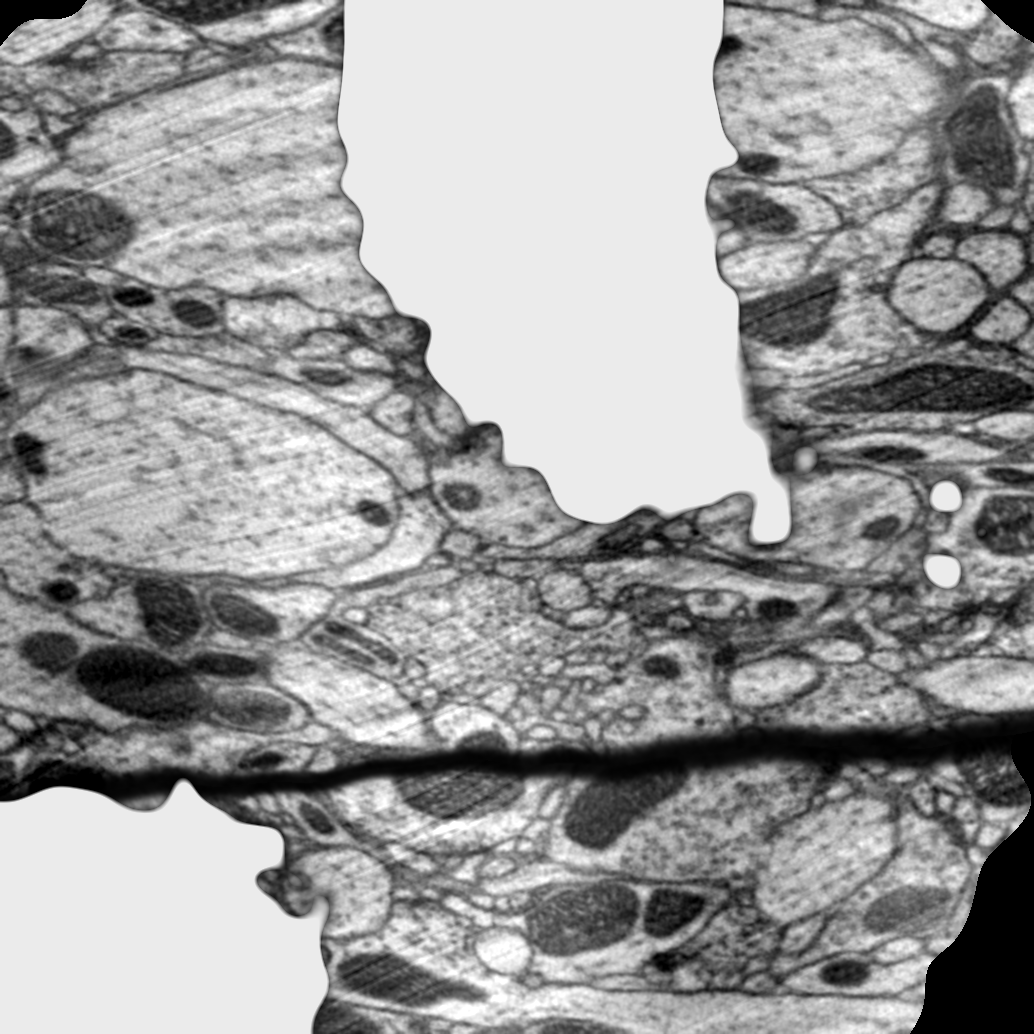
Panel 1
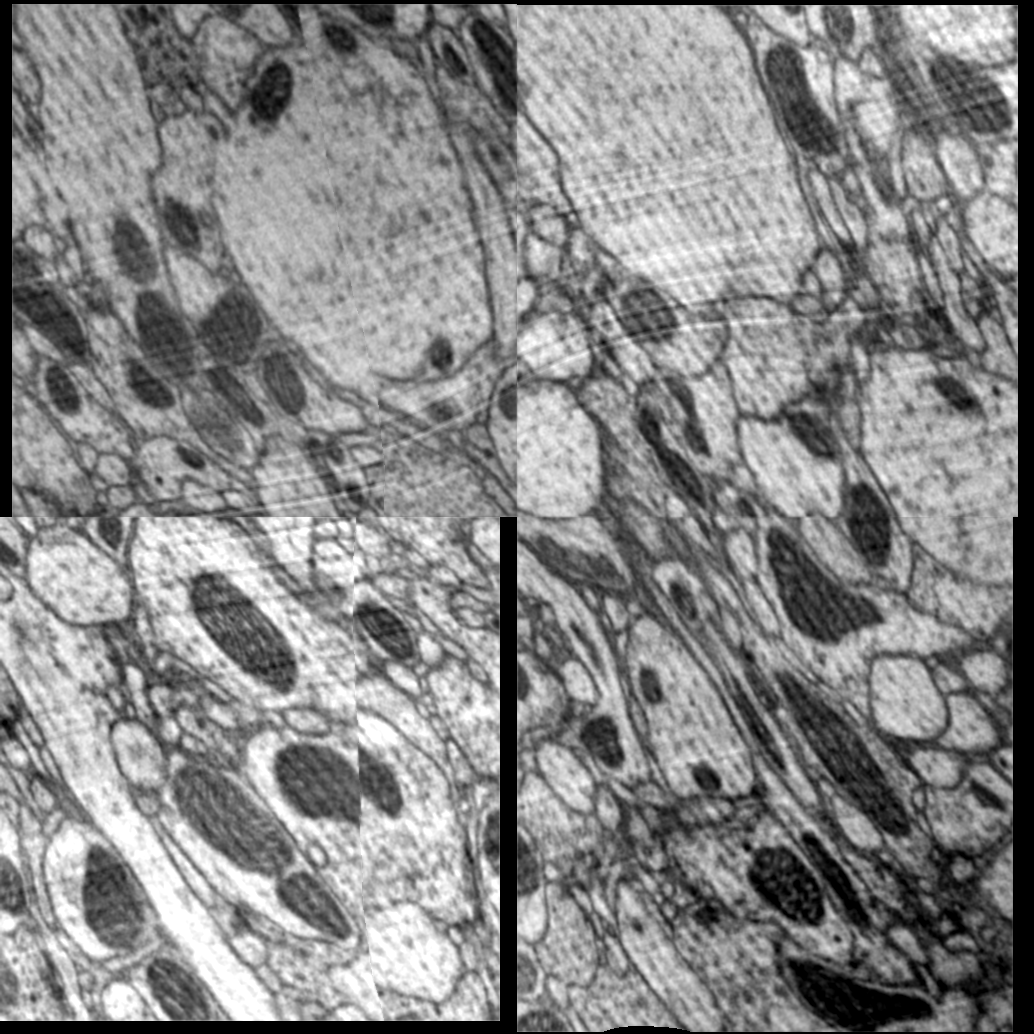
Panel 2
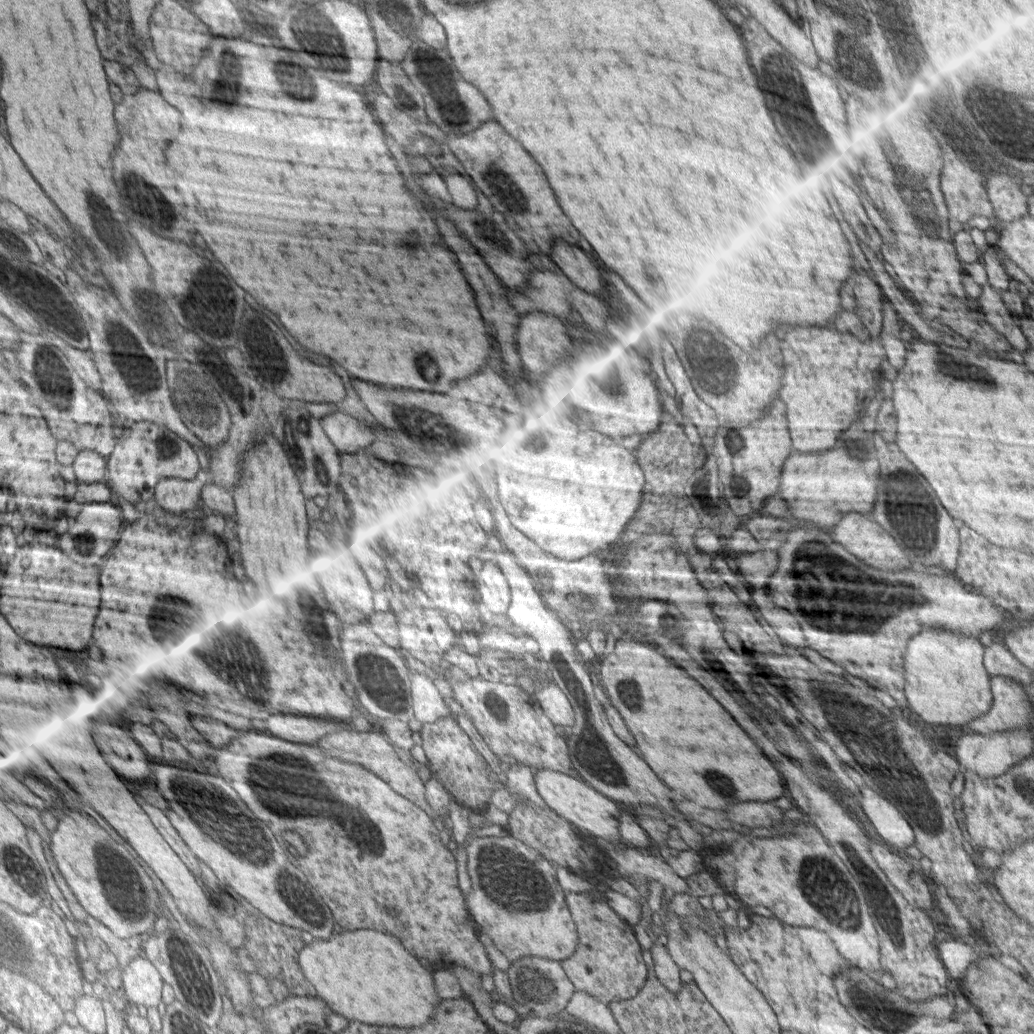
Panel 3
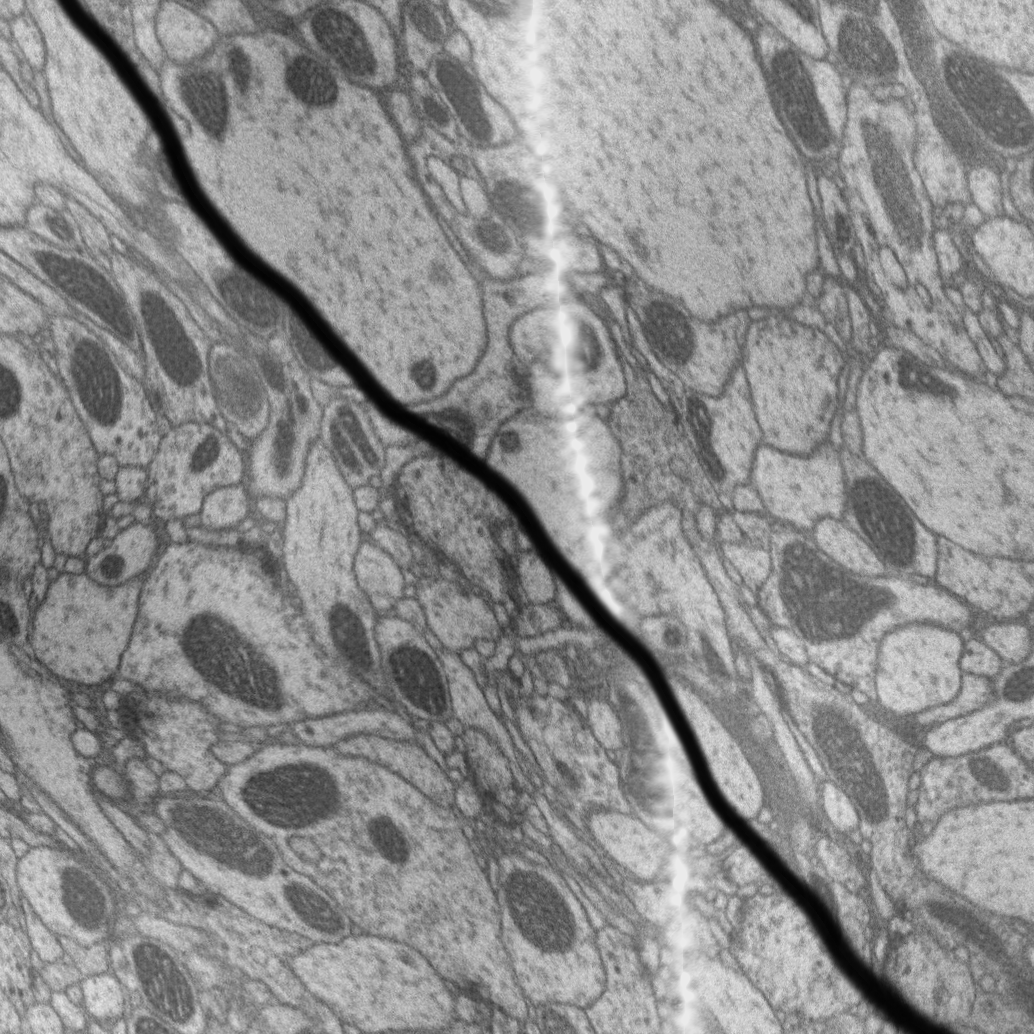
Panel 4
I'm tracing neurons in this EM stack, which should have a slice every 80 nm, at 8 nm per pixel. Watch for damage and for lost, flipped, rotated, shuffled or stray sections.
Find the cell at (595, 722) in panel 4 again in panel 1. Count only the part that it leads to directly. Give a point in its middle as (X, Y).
(718, 605)

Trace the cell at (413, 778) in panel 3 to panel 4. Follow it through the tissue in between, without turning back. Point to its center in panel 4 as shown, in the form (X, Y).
(405, 758)

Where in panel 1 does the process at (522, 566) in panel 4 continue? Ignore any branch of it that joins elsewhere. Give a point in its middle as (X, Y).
(563, 589)

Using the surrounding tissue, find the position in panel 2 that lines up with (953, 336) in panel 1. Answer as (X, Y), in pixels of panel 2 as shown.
(893, 742)

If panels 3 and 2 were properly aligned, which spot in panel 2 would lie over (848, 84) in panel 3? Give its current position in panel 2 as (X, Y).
(831, 53)

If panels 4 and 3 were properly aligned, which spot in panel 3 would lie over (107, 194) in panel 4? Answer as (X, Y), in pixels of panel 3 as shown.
(61, 209)

